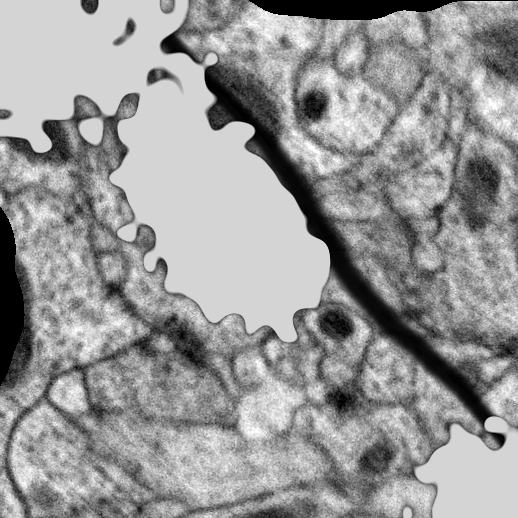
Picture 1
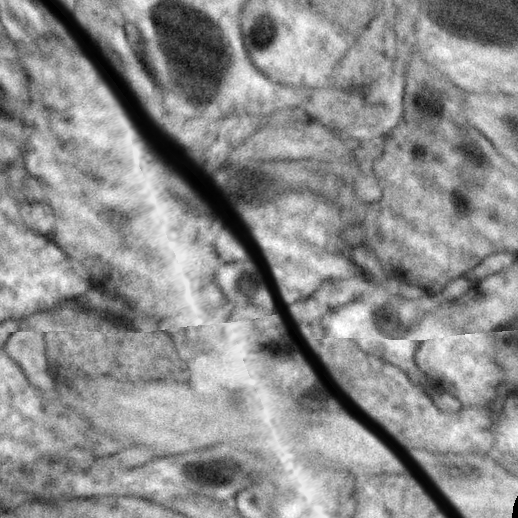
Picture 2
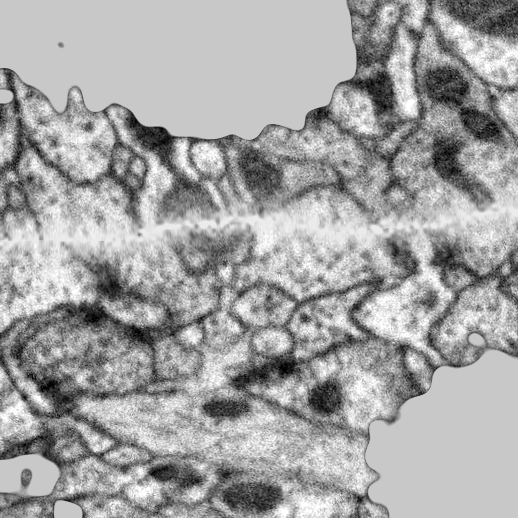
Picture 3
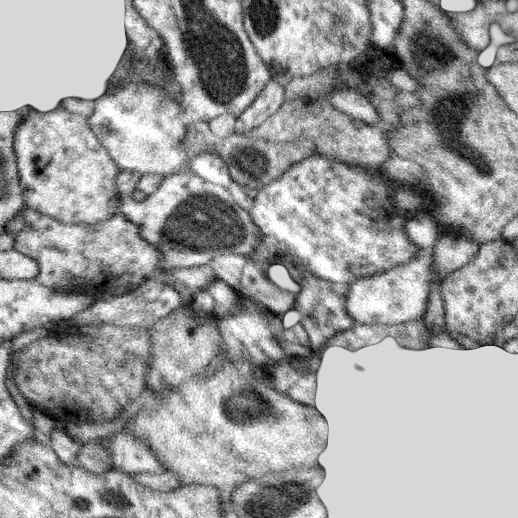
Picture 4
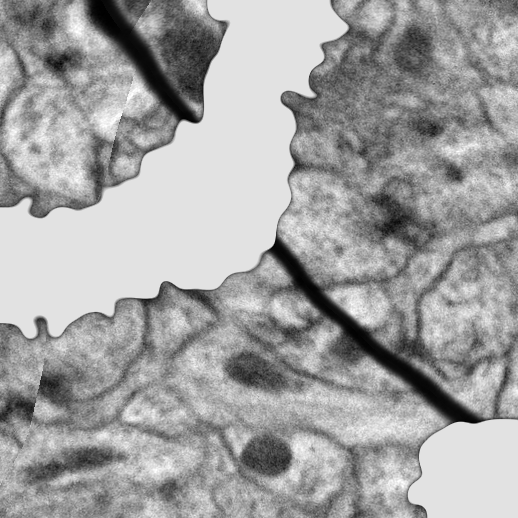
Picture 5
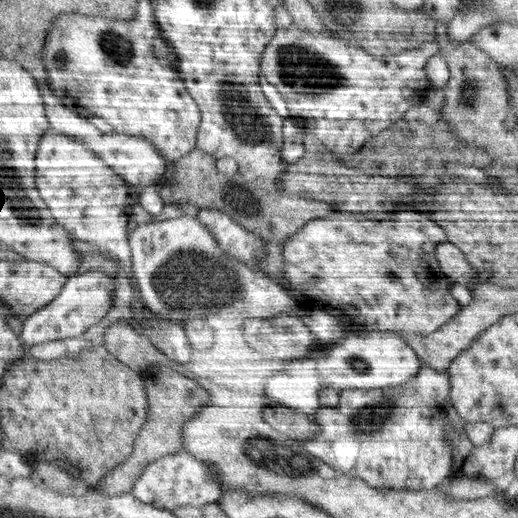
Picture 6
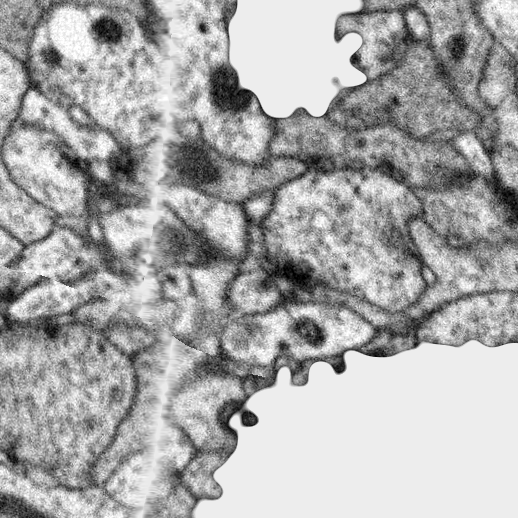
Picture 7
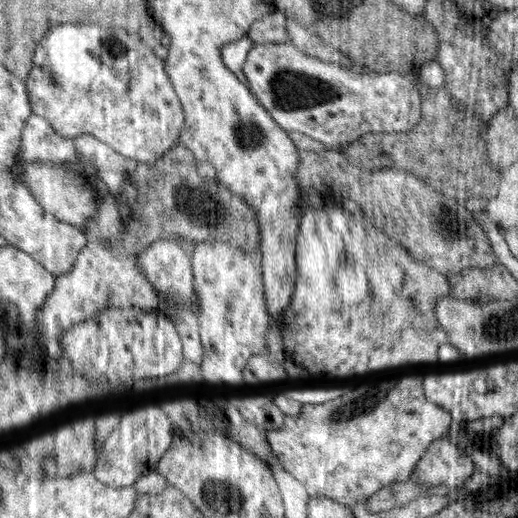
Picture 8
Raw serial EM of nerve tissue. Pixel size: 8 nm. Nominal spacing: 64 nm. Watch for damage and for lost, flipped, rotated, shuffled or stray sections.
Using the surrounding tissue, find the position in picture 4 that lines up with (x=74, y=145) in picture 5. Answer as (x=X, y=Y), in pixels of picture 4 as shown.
(x=88, y=177)

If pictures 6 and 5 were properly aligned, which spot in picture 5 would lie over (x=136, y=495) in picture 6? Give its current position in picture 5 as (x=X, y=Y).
(x=124, y=419)

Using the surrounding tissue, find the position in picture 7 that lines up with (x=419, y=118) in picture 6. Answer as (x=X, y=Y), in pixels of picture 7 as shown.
(x=396, y=76)

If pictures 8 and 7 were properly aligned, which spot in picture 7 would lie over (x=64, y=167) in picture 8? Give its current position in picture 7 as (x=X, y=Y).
(x=49, y=145)

